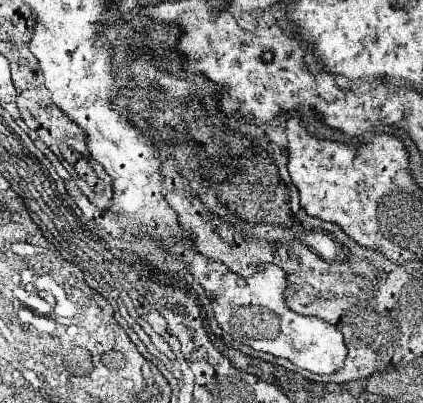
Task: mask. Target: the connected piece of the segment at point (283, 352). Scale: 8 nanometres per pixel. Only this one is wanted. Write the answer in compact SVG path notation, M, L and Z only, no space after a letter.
M195 254L195 280L203 286L207 298L213 304L215 318L221 328L231 328L231 312L239 304L259 304L259 350L269 352L277 358L287 358L295 366L315 374L333 374L343 368L347 358L347 346L343 334L329 322L315 316L303 316L287 308L283 292L287 290L287 272L277 264L265 264L257 274L243 278L231 272L225 264L213 262L201 254Z

